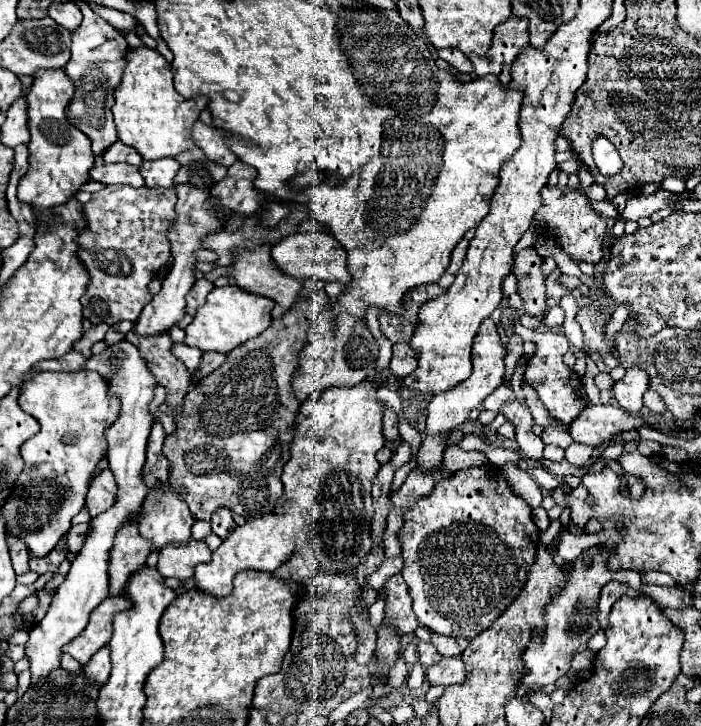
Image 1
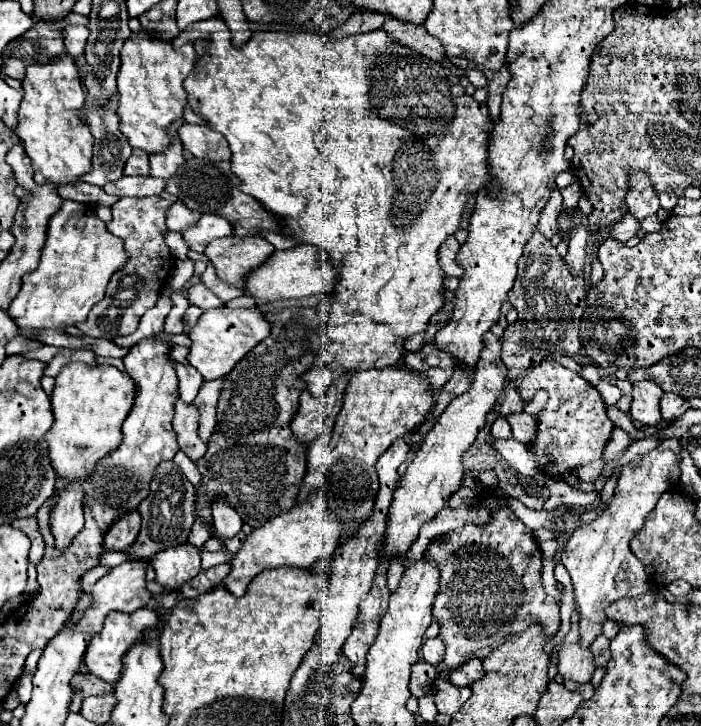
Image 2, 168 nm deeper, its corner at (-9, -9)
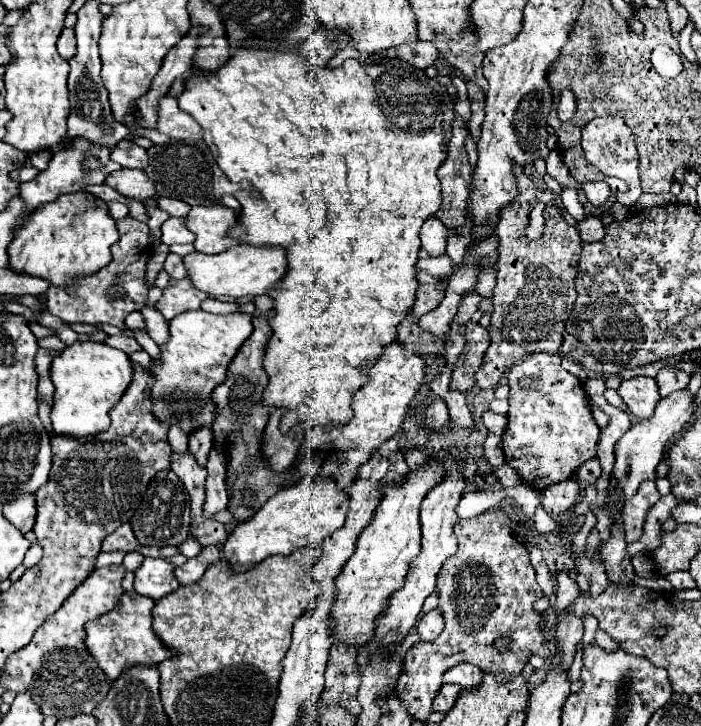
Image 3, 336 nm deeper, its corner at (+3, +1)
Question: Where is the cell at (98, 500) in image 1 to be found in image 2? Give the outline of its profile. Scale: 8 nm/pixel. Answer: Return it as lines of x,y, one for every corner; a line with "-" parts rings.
128,513
120,521
116,521
114,527
106,533
104,547
108,551
124,551
136,541
138,533
140,533
140,515

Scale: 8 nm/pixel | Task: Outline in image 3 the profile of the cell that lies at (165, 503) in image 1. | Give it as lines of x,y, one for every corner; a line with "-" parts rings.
146,557
142,567
136,571
136,581
134,581
136,593
152,599
160,599
166,593
172,593
180,585
178,579
174,577
174,569
176,565
168,559

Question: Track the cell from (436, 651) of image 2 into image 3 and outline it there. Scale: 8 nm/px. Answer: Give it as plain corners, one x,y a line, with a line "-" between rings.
438,609
422,615
418,621
418,635
422,641
432,641
432,637
436,639
442,633
442,629
444,629
444,619
440,617

